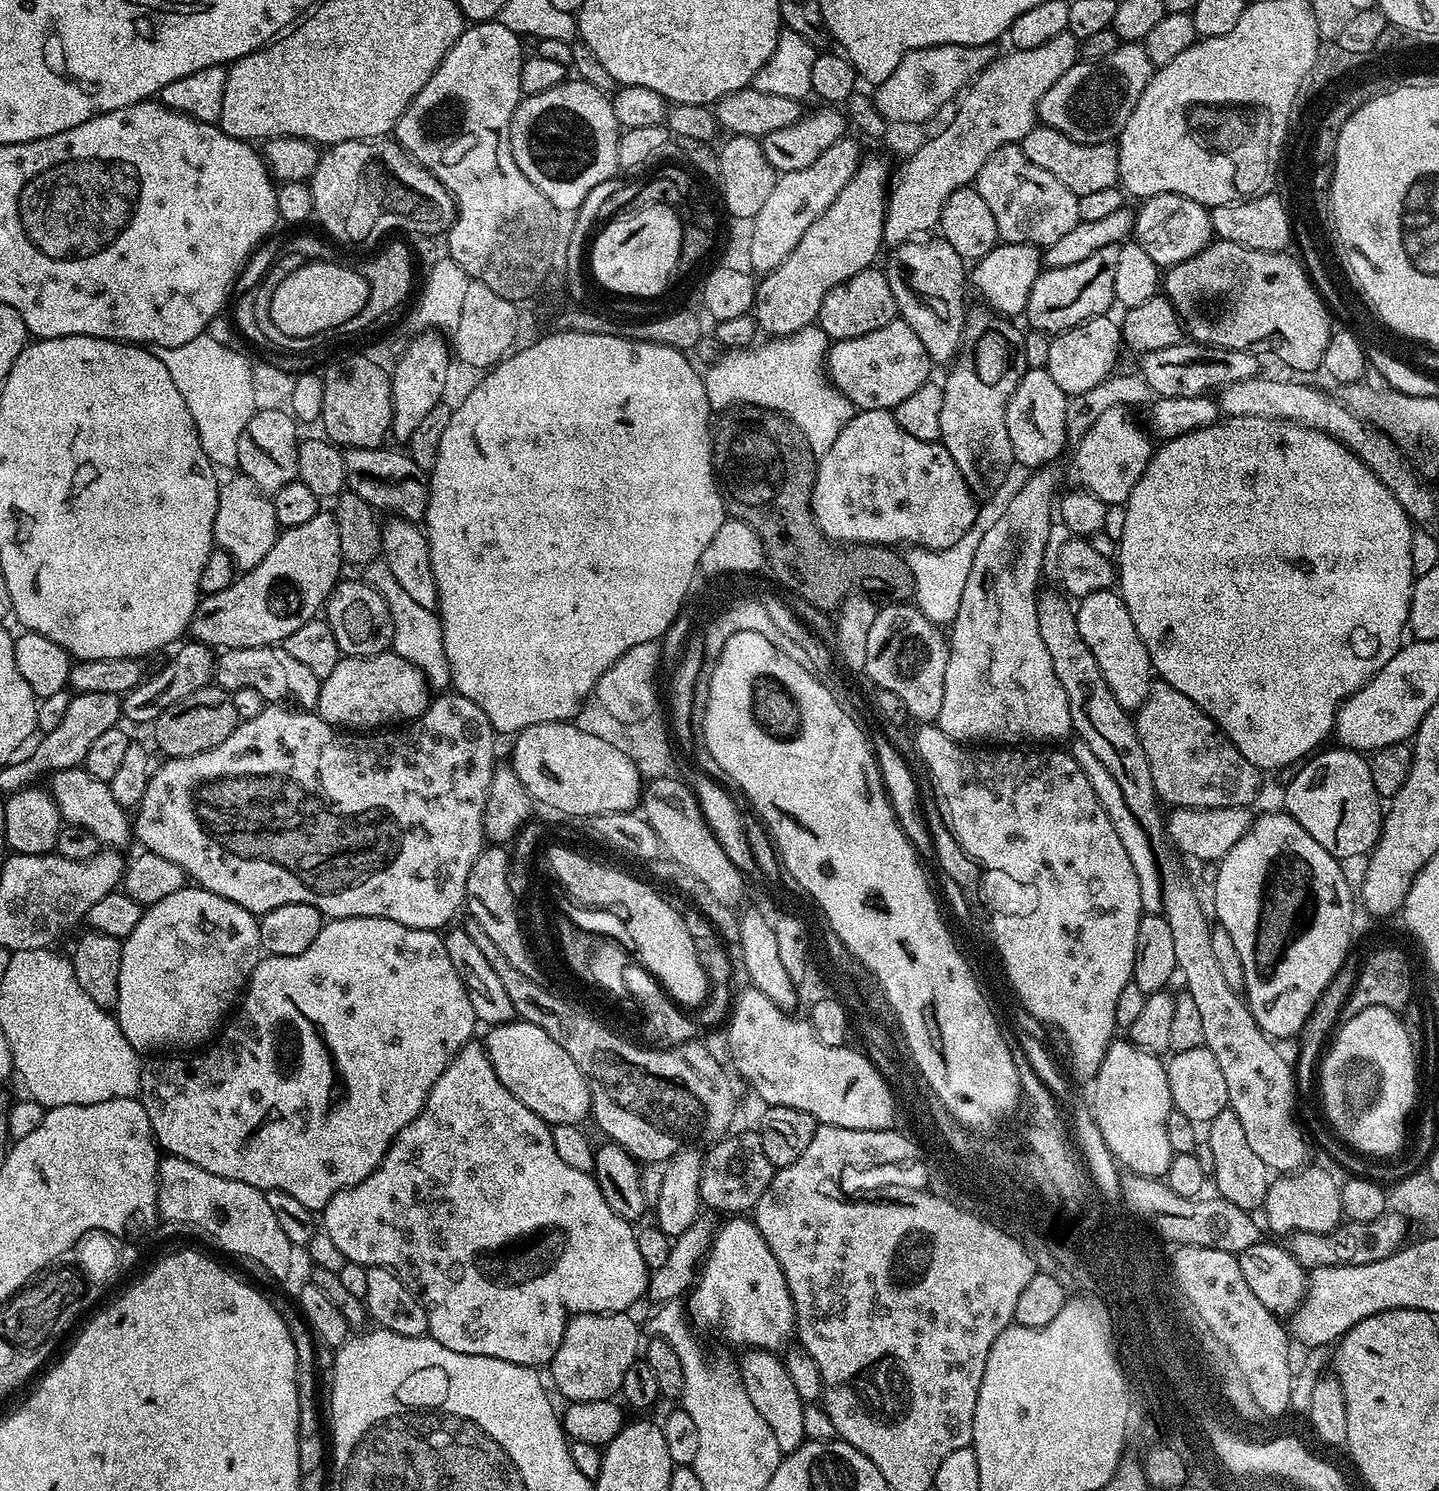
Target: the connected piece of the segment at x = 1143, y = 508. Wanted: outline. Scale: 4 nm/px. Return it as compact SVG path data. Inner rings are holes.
M1229 416L1217 420L1215 424L1209 424L1206 428L1195 428L1193 432L1175 436L1173 440L1163 441L1153 451L1152 460L1146 466L1142 478L1138 478L1128 499L1125 514L1126 524L1118 541L1118 547L1120 547L1118 591L1120 597L1126 602L1126 610L1130 610L1130 618L1134 618L1134 630L1138 630L1138 638L1142 638L1142 642L1150 654L1153 673L1170 686L1174 686L1174 690L1186 694L1186 698L1190 698L1190 702L1194 702L1194 706L1201 708L1228 735L1230 742L1242 754L1242 758L1246 758L1246 762L1250 762L1255 768L1267 770L1267 768L1289 767L1288 769L1291 769L1293 766L1299 765L1305 758L1311 757L1325 743L1323 740L1327 736L1329 739L1333 735L1336 727L1336 712L1340 705L1349 696L1354 695L1358 689L1372 681L1374 674L1378 674L1378 670L1382 670L1382 666L1386 666L1386 662L1390 662L1390 658L1394 658L1394 654L1402 646L1402 641L1405 639L1405 637L1403 638L1404 632L1406 636L1408 628L1408 611L1412 601L1414 583L1412 559L1410 558L1410 542L1414 531L1413 521L1408 519L1406 510L1402 510L1398 498L1394 498L1394 494L1390 494L1386 485L1347 446L1338 442L1334 437L1320 432L1317 428L1293 424L1291 420L1267 420L1257 416Z

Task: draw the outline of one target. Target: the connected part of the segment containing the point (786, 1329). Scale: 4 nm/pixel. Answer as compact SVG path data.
M736 1214L725 1220L728 1221L721 1228L719 1225L715 1229L712 1246L698 1269L694 1287L687 1293L687 1315L697 1329L720 1328L730 1343L745 1344L745 1349L783 1349L789 1343L787 1340L793 1339L796 1326L796 1307L786 1286L786 1274L782 1274L778 1258L774 1258L770 1246L766 1246L766 1238L762 1238L755 1219Z

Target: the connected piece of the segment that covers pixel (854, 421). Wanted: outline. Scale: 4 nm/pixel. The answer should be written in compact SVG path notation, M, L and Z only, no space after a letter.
M889 409L860 410L842 426L842 434L830 447L819 453L812 487L812 517L827 540L841 545L900 546L905 540L905 545L940 552L954 546L966 530L977 527L975 499L944 444L922 442L922 438L906 434Z

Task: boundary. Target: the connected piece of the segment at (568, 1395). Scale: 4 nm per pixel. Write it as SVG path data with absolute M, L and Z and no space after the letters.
M591 1312L590 1314L582 1314L581 1316L573 1316L569 1320L566 1330L562 1334L562 1346L558 1346L558 1354L554 1354L552 1363L550 1365L550 1371L552 1371L552 1380L556 1383L556 1388L565 1396L565 1401L568 1402L590 1402L591 1400L607 1400L615 1397L619 1393L622 1386L622 1378L626 1374L626 1370L630 1370L630 1366L641 1355L642 1352L642 1340L640 1344L640 1330L642 1334L642 1328L635 1324L631 1320L631 1315L628 1312Z

